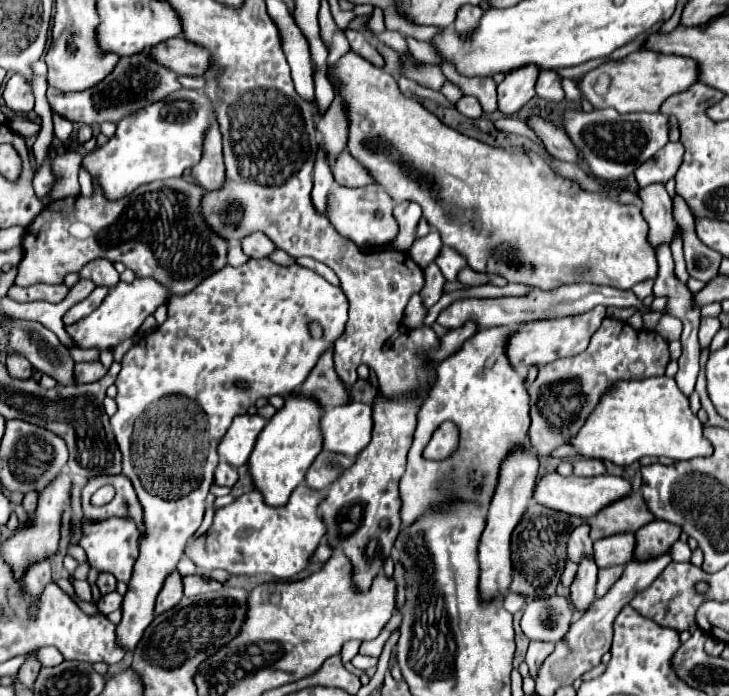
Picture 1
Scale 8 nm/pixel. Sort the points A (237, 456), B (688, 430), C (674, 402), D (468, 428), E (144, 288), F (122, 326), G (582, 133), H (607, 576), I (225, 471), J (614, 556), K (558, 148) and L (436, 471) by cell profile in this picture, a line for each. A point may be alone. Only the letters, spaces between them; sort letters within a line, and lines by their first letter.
A
B C
D L
E F
G
H
I
J
K

